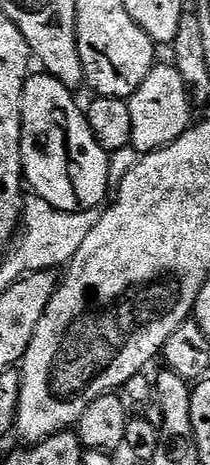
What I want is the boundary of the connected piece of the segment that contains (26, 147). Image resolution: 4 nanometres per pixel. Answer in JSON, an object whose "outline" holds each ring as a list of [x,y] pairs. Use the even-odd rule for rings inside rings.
{"outline":[[[29,74],[20,102],[20,144],[27,186],[59,211],[75,213],[97,210],[110,195],[109,152],[98,145],[88,124],[85,108],[76,104],[74,91],[67,88],[57,76],[39,74]]]}

